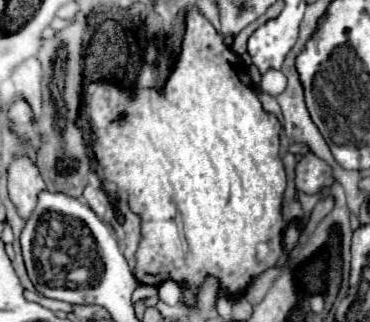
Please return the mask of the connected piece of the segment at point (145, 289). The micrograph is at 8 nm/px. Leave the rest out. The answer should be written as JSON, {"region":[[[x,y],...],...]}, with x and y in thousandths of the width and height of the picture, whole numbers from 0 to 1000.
{"region":[[[381,885],[370,891],[357,913],[359,947],[365,947],[378,929],[403,925],[427,916],[427,901],[419,888]]]}

